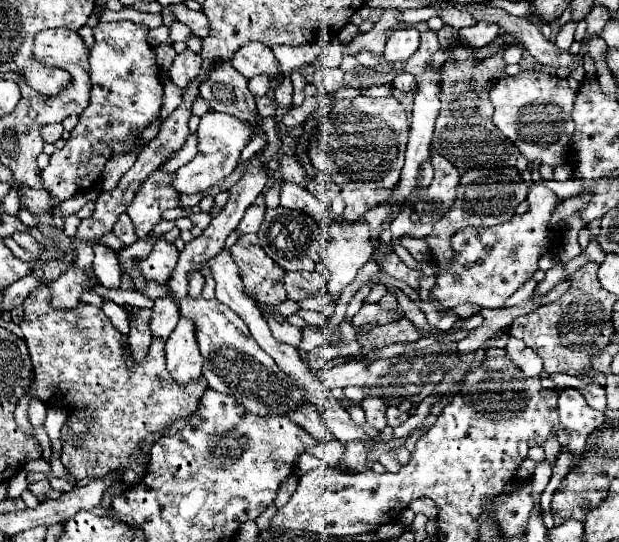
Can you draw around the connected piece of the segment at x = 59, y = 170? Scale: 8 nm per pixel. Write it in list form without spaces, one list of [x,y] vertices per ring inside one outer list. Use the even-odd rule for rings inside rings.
[[[119,21],[119,23],[99,23],[93,29],[95,35],[95,45],[89,55],[89,65],[91,65],[91,101],[87,109],[79,115],[77,127],[71,131],[69,141],[65,143],[63,149],[57,149],[51,155],[51,163],[41,171],[43,179],[43,189],[55,197],[55,201],[65,201],[73,197],[75,193],[93,187],[99,181],[99,175],[115,153],[127,153],[137,141],[137,135],[149,125],[153,119],[157,119],[161,103],[163,103],[163,87],[159,85],[159,67],[155,63],[155,53],[153,47],[147,43],[147,29],[139,29],[139,25],[131,21]]]

